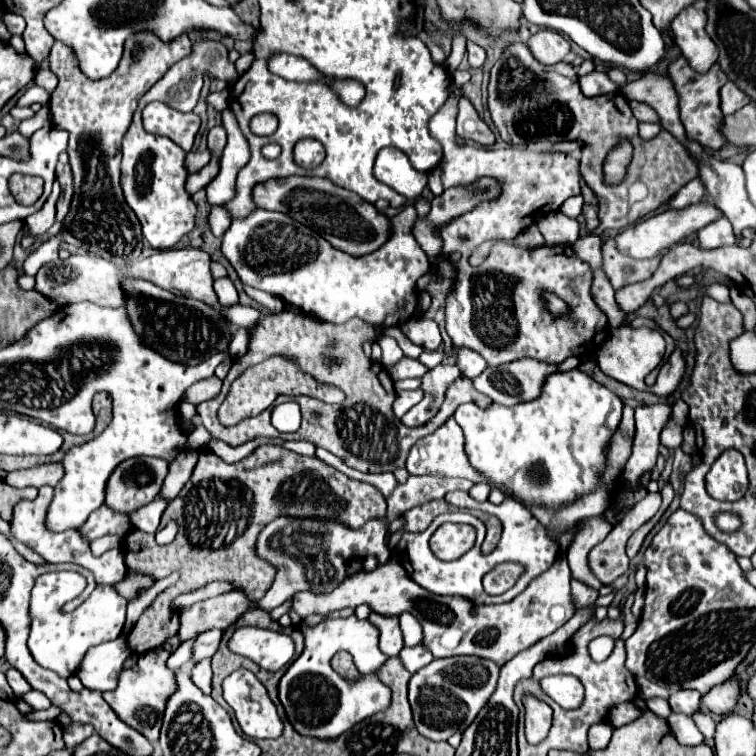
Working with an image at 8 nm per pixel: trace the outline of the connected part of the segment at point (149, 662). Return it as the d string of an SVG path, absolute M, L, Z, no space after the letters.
M154 648L138 656L136 668L126 668L120 674L120 682L116 690L104 692L104 700L110 704L110 708L132 728L136 728L140 734L144 734L152 744L158 742L158 732L162 726L164 716L164 704L168 702L168 696L176 692L176 674L166 666L170 652L164 648Z

